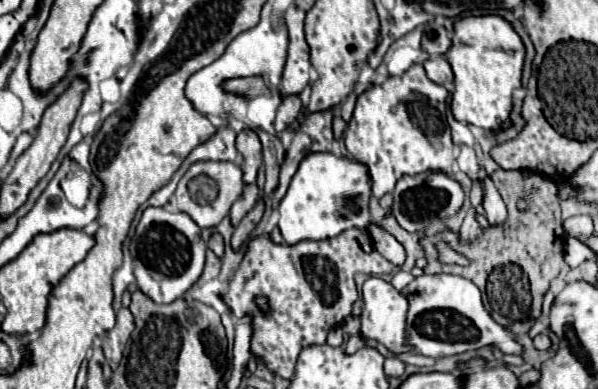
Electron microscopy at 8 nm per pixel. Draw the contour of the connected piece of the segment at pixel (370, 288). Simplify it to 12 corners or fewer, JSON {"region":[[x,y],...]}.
{"region":[[382,277],[362,285],[360,335],[392,353],[404,343],[408,301]]}

